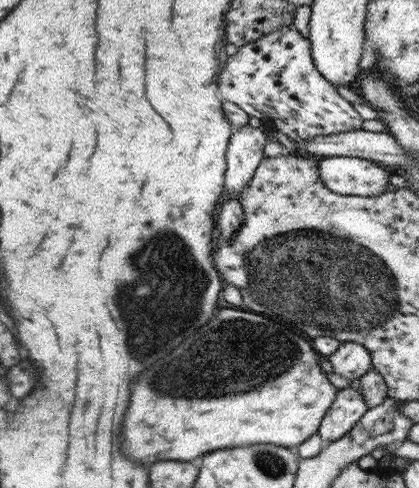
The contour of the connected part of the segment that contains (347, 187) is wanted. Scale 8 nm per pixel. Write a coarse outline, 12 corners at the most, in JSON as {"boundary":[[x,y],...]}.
{"boundary":[[349,156],[317,158],[325,188],[377,197],[389,169]]}

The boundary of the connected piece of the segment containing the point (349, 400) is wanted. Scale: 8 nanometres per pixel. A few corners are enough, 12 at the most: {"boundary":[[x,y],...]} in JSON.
{"boundary":[[337,389],[321,419],[325,444],[341,438],[367,410],[361,393]]}

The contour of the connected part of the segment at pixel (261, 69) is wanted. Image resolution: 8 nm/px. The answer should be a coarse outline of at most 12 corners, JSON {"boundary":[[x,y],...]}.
{"boundary":[[293,22],[238,47],[221,101],[293,142],[361,130]]}

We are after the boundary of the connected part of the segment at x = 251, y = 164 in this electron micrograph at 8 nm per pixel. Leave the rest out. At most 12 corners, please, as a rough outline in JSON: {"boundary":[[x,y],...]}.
{"boundary":[[248,124],[229,136],[224,189],[238,202],[263,158],[267,133]]}

